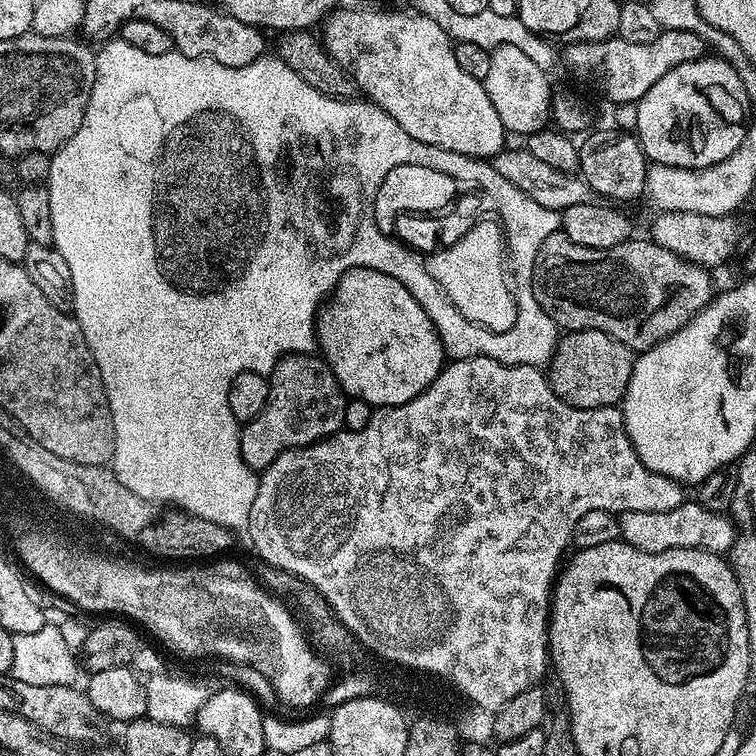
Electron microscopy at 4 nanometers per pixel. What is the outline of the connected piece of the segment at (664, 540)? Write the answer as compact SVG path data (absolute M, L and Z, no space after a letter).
M685 502L674 506L674 510L634 510L621 512L620 539L634 550L646 550L646 554L662 554L662 550L706 550L728 554L736 541L736 525L731 515L706 510L699 502Z

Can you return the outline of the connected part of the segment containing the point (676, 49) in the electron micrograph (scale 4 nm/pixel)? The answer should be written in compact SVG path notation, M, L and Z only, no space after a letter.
M687 30L661 31L652 44L626 42L619 38L601 38L598 41L569 43L564 52L564 64L584 84L601 92L612 106L635 104L662 74L670 74L674 66L694 62L705 55L706 43L698 34Z

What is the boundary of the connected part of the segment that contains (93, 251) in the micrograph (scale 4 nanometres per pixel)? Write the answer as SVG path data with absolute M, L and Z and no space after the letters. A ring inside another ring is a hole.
M119 38L112 39L107 41L109 44L106 45L101 52L97 51L95 53L96 76L92 80L92 92L88 95L88 105L86 106L84 117L78 126L78 130L57 152L51 153L46 177L46 191L48 194L48 219L52 230L51 245L58 250L58 254L62 254L62 258L66 262L66 266L72 275L71 303L73 305L76 304L76 308L74 307L74 315L76 321L82 326L82 334L94 354L94 362L98 366L101 378L104 380L104 389L108 395L108 405L112 411L112 421L114 422L114 430L116 431L114 471L117 478L122 481L131 492L138 494L144 500L151 500L158 504L179 508L189 516L197 516L199 520L218 522L218 526L226 526L233 530L243 529L250 518L250 510L254 506L254 498L256 497L256 491L260 488L260 482L257 473L249 468L248 463L244 461L240 453L242 425L240 421L234 418L234 414L230 410L230 398L228 397L230 394L230 386L234 382L234 378L238 378L238 374L242 374L243 372L263 372L270 374L276 369L276 365L279 364L285 356L307 356L315 353L318 348L318 313L321 311L322 305L331 297L339 281L343 279L348 272L359 268L373 268L382 274L390 274L390 278L398 278L398 282L402 282L402 286L406 286L406 290L410 290L410 294L414 294L414 298L418 298L418 306L422 306L422 310L426 310L426 318L430 318L430 322L434 322L434 326L438 330L438 338L444 347L445 357L451 358L452 360L461 360L462 358L478 358L481 356L482 358L494 358L503 364L525 364L531 368L538 369L543 369L545 366L551 364L552 357L556 354L558 329L554 321L550 318L550 314L546 314L546 310L542 310L542 306L538 302L538 298L532 289L532 279L534 278L536 255L542 246L542 242L546 238L550 238L550 234L561 231L561 213L550 210L546 206L541 206L538 202L534 202L534 198L530 198L530 194L518 190L518 186L514 186L514 182L508 181L507 178L502 178L502 174L498 174L498 170L494 170L494 166L489 161L476 160L472 156L458 154L454 150L442 150L442 146L430 146L426 142L418 142L418 138L410 138L410 134L406 134L406 130L402 130L402 126L398 126L398 122L394 118L390 118L390 114L386 114L386 110L382 110L376 104L367 102L362 98L339 100L338 98L330 98L326 94L321 94L318 90L314 90L314 86L310 86L310 82L302 82L302 78L298 78L298 74L294 74L294 70L290 70L290 66L286 66L286 62L280 59L279 55L272 54L271 56L271 54L265 54L259 56L254 62L250 62L250 66L238 66L235 68L234 66L222 66L217 60L210 60L202 56L184 56L181 52L175 50L167 52L166 54L158 54L157 56L154 54L146 54L143 50L138 50L138 46L130 46L130 42ZM403 164L417 164L418 166L430 167L432 170L442 171L443 174L455 176L461 185L465 186L465 184L469 184L467 186L469 189L479 190L481 193L486 194L487 199L491 201L491 203L492 200L496 203L496 208L500 211L498 220L503 227L507 241L510 276L511 279L514 282L516 280L518 284L517 286L515 282L514 288L517 304L517 320L514 322L512 329L506 330L504 333L490 332L482 325L468 321L467 318L460 313L459 309L454 306L454 302L447 297L446 291L442 286L434 280L434 275L428 272L427 267L422 266L421 253L405 247L400 240L383 233L375 224L375 195L378 194L378 188L382 185L383 179L386 178L386 174L388 174L390 170Z

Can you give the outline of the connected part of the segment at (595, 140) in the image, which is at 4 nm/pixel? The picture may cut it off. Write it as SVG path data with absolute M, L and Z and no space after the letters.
M611 130L612 132L596 132L583 137L580 149L579 175L592 187L597 197L608 202L620 202L616 200L636 200L643 197L646 192L646 178L648 177L649 159L644 155L644 148L639 139L631 131Z

